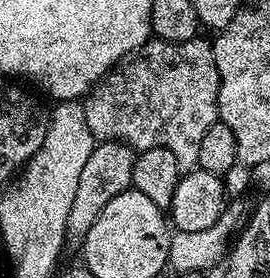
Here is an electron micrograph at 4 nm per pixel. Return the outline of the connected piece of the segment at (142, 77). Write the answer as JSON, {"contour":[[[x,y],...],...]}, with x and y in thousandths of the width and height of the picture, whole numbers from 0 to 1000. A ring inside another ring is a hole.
{"contour":[[[574,137],[470,237],[459,259],[430,255],[363,320],[367,345],[319,349],[315,399],[337,478],[370,507],[452,504],[504,540],[641,540],[667,608],[719,608],[759,468],[811,432],[811,255],[785,162],[752,137],[667,158]]]}

